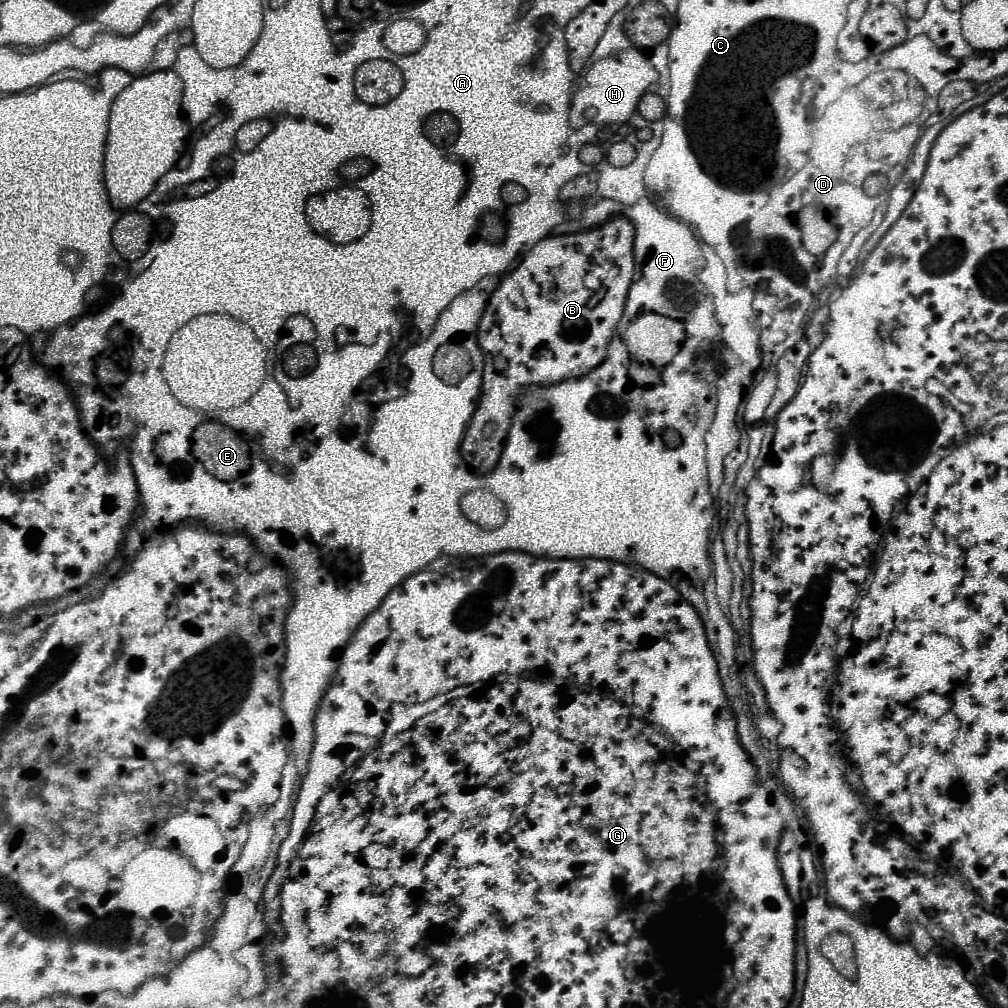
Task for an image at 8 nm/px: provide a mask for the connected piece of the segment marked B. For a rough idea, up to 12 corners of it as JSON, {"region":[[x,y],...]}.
{"region":[[614,217],[542,239],[478,325],[460,447],[496,465],[522,387],[604,361],[634,275]]}

